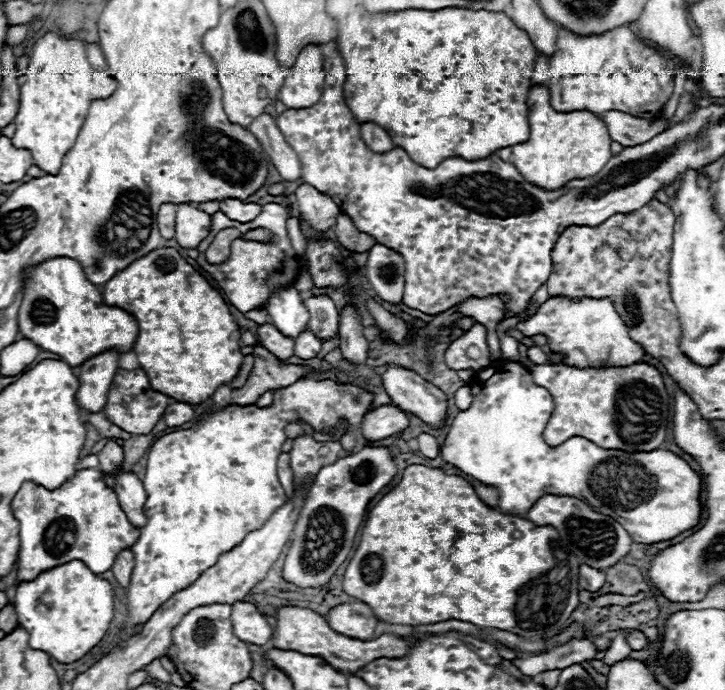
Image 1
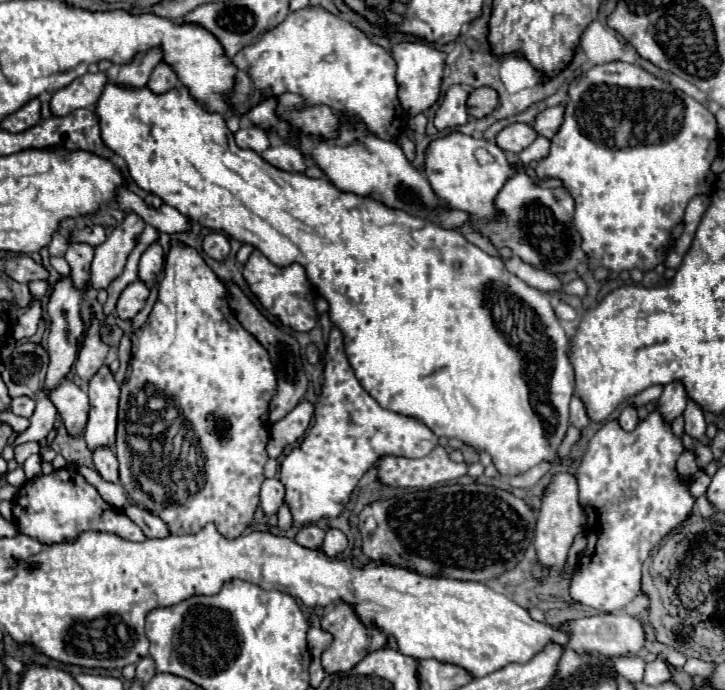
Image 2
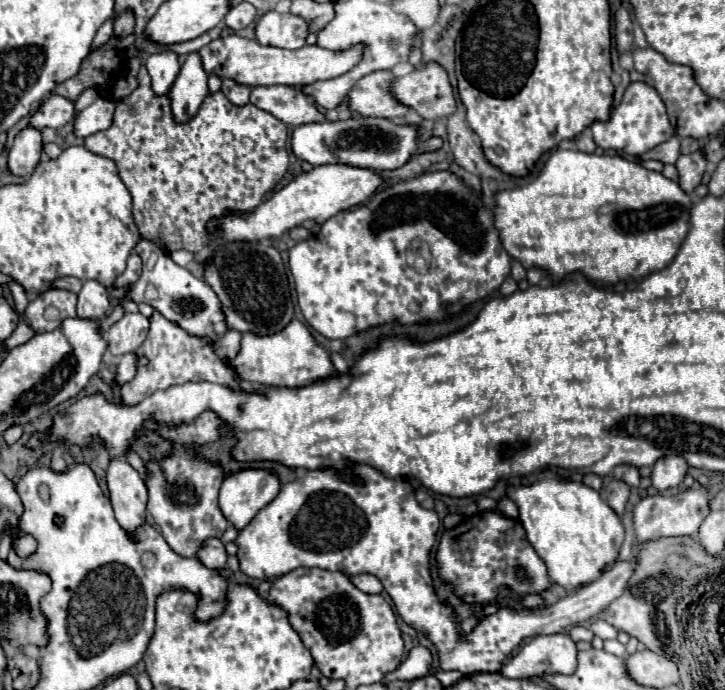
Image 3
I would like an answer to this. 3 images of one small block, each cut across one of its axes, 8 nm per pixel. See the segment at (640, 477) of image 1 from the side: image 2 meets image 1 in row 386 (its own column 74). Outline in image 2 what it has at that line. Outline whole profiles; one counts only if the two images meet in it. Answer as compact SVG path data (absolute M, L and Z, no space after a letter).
M60 468L54 470L48 476L40 476L36 486L34 478L26 480L22 488L18 490L16 498L12 500L12 516L14 516L14 526L20 534L26 534L42 544L62 544L62 542L74 542L82 532L88 530L100 530L100 532L110 532L116 534L124 540L130 542L144 542L146 536L144 532L126 516L122 508L110 506L98 490L86 482L86 478L78 470L68 470Z

